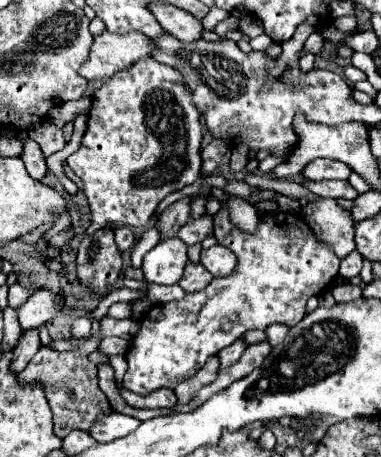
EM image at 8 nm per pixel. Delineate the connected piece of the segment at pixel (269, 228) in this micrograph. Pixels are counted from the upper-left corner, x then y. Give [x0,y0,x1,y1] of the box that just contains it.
[124,197,340,395]

